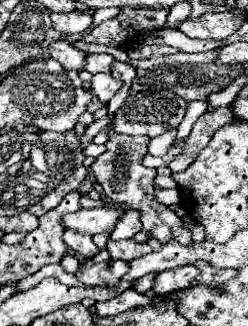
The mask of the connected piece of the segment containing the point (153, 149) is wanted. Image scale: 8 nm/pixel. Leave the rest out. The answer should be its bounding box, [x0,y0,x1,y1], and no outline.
[148,129,176,156]

